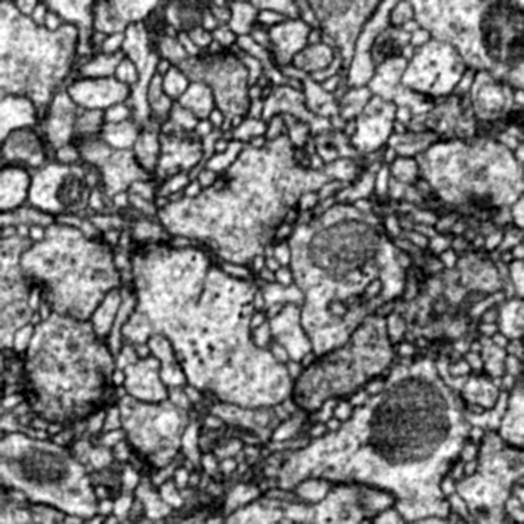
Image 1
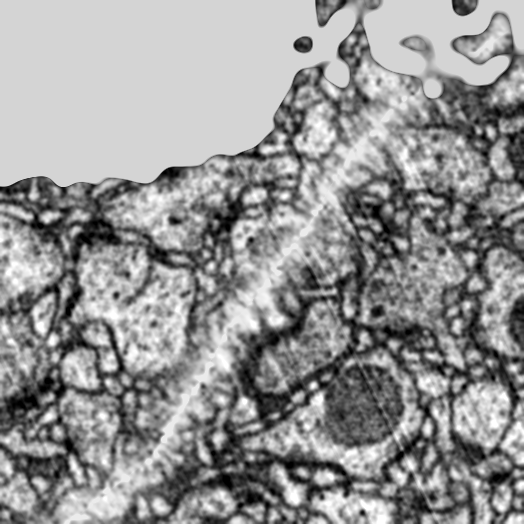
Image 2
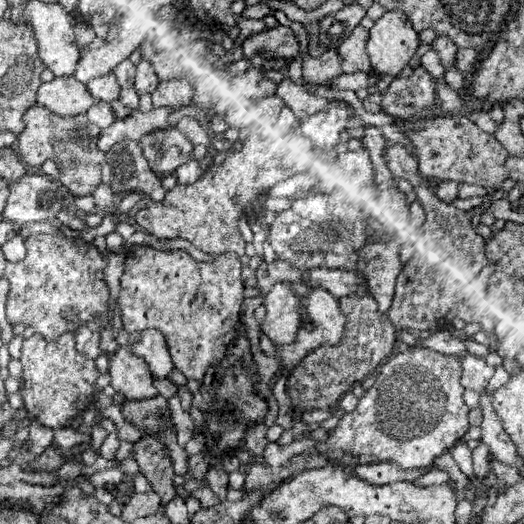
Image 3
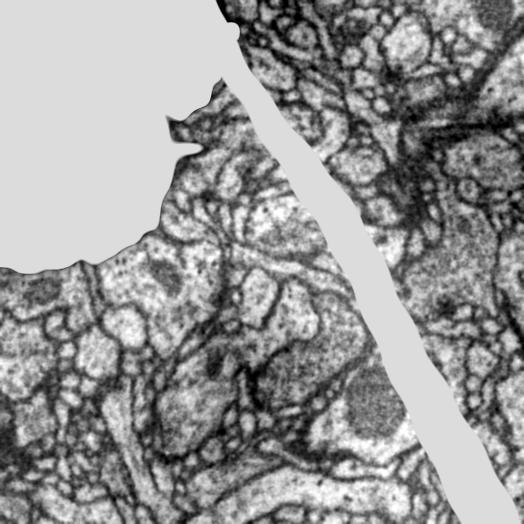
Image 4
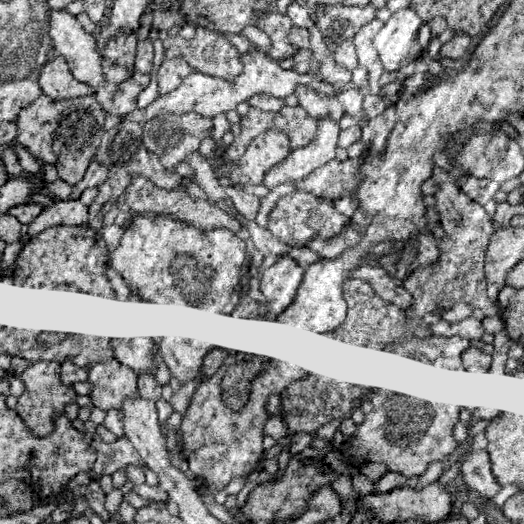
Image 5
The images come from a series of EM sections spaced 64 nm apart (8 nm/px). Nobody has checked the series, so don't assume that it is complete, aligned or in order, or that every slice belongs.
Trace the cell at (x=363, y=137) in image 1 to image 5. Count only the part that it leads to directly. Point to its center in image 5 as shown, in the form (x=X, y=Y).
(x=323, y=149)

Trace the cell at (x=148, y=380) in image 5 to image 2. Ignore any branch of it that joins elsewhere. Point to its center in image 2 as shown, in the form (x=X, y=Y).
(x=113, y=385)

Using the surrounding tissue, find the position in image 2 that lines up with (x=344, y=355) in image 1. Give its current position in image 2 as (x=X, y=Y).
(x=296, y=336)

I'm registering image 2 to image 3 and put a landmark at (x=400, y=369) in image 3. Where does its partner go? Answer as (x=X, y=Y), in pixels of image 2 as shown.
(x=359, y=372)

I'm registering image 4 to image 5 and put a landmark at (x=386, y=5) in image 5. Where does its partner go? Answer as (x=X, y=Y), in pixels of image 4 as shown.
(x=396, y=10)

